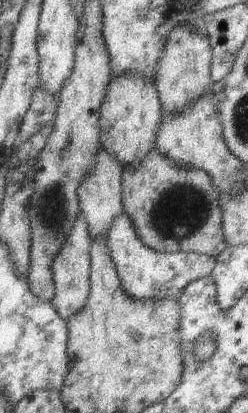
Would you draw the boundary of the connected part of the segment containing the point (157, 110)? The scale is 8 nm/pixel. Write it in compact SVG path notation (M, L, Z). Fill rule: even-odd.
M135 72L112 78L102 105L102 145L125 168L135 168L156 147L157 136L165 115L155 80L145 80Z

